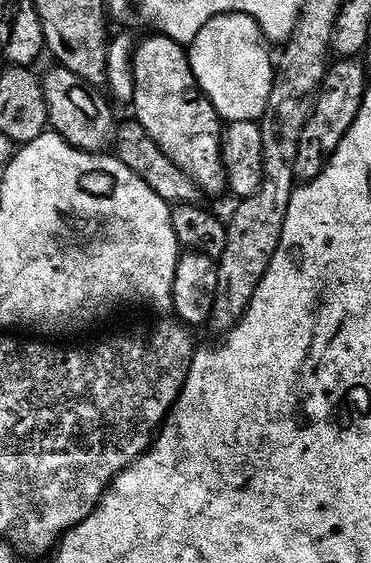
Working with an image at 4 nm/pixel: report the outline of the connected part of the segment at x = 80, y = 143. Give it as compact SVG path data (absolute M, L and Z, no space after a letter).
M55 64L53 68L41 78L49 128L77 149L87 149L90 153L109 150L116 141L116 120L110 114L109 103L98 94L95 86L82 80L72 70L60 64Z

